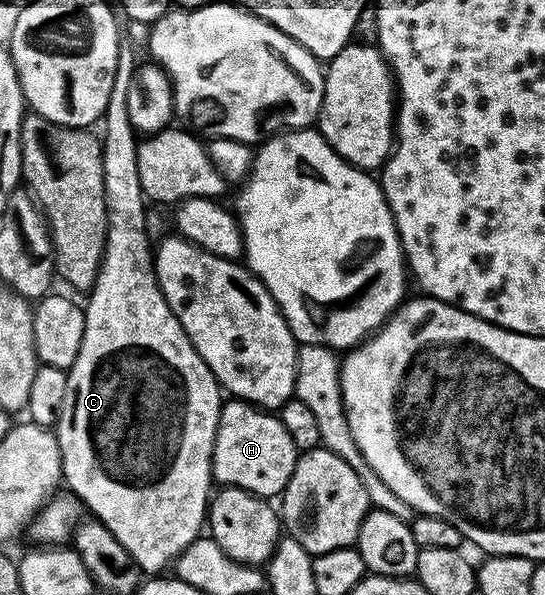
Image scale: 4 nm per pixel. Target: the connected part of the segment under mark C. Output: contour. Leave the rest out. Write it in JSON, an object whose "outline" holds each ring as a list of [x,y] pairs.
{"outline":[[[127,36],[120,37],[118,50],[117,72],[114,74],[113,88],[110,89],[109,103],[106,104],[106,112],[103,117],[105,124],[105,136],[102,135],[102,179],[105,180],[105,210],[106,210],[106,244],[103,249],[103,259],[99,265],[99,274],[95,278],[95,285],[91,287],[86,295],[85,313],[85,336],[81,336],[81,352],[77,352],[77,360],[73,360],[70,370],[67,371],[67,383],[65,384],[65,404],[61,404],[61,416],[57,423],[57,437],[59,440],[59,451],[63,461],[62,481],[66,489],[79,499],[84,507],[87,506],[92,515],[98,518],[113,536],[117,536],[119,543],[133,556],[133,560],[138,564],[140,571],[147,576],[155,576],[172,565],[176,558],[193,544],[193,540],[200,537],[204,529],[205,519],[209,509],[209,499],[213,494],[213,479],[211,477],[211,457],[213,456],[213,444],[215,443],[215,433],[219,427],[219,408],[221,405],[221,387],[219,381],[209,372],[205,360],[193,348],[185,328],[173,316],[169,304],[159,287],[159,281],[155,275],[155,260],[153,257],[153,244],[149,242],[149,232],[147,230],[147,205],[146,195],[143,193],[140,182],[140,172],[137,171],[136,148],[138,146],[137,132],[132,128],[129,122],[128,100],[129,81],[135,74],[137,59]]]}

